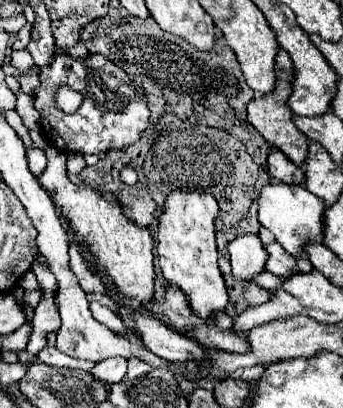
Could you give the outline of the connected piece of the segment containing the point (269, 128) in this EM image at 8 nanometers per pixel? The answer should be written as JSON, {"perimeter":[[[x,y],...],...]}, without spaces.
{"perimeter":[[[278,49],[276,53],[276,65],[274,65],[274,73],[276,73],[276,87],[274,91],[252,99],[248,103],[248,121],[256,127],[256,131],[274,147],[278,147],[282,153],[286,153],[298,167],[304,167],[306,161],[306,151],[308,151],[308,137],[298,131],[298,127],[292,123],[292,111],[286,105],[286,99],[290,97],[292,91],[292,61],[290,55],[284,49]]]}

